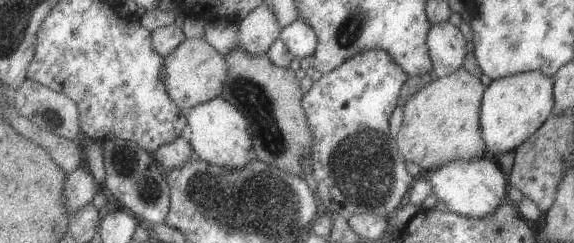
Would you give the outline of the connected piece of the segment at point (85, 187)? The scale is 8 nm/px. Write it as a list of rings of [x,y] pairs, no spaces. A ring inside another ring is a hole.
[[[84,165],[70,174],[66,184],[66,198],[68,198],[68,208],[72,216],[80,214],[84,206],[92,204],[94,198],[102,190],[94,174]]]

